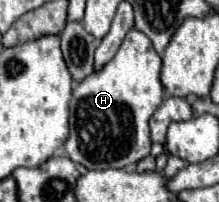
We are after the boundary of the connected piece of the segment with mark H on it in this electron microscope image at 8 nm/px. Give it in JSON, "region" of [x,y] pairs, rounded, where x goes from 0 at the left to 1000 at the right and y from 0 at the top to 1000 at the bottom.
{"region":[[[598,144],[553,213],[534,272],[452,351],[388,381],[342,441],[324,480],[324,668],[297,698],[297,748],[333,807],[361,807],[397,837],[562,837],[580,817],[616,817],[689,748],[689,678],[680,678],[680,589],[708,540],[744,500],[744,421],[726,391],[735,361],[735,282],[708,262],[680,193]]]}

